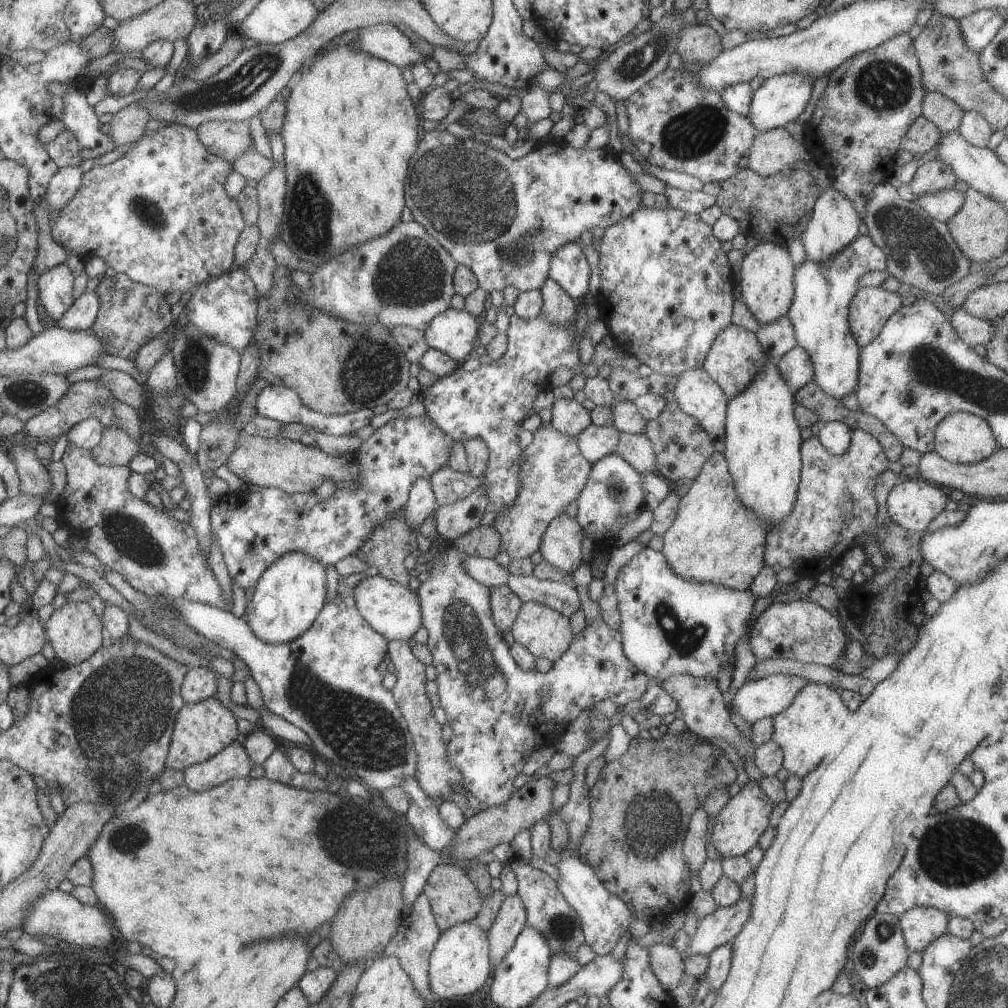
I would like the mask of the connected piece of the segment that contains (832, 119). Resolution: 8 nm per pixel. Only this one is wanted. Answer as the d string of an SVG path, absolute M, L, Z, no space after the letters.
M907 33L897 34L876 48L851 56L829 74L827 86L817 99L809 121L804 125L802 145L811 157L811 164L825 171L831 186L849 200L860 221L863 220L865 200L868 200L871 190L879 183L887 183L893 176L901 138L913 120L921 115L925 94L913 41Z

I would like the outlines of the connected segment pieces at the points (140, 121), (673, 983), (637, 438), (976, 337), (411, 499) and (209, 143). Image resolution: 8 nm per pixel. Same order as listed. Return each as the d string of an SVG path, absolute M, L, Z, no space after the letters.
M135 103L121 108L112 115L109 122L109 136L115 146L127 146L135 143L145 132L150 120L147 110Z
M651 944L647 947L649 966L663 989L670 992L679 984L684 975L684 962L681 954L667 944Z
M619 431L616 454L639 474L655 472L655 454L650 441L644 434L629 434Z
M953 307L953 312L950 316L946 314L946 319L949 320L957 338L969 347L976 345L985 347L993 336L989 321L983 321L968 314L963 307Z
M415 478L409 486L407 503L404 505L405 522L418 530L425 518L438 508L429 478Z
M205 122L194 130L207 152L231 165L241 152L253 149L248 122Z

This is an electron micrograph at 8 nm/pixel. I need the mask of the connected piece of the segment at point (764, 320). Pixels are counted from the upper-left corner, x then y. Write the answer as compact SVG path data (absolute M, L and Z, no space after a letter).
M767 242L756 244L753 250L745 254L738 269L741 276L736 285L741 291L740 298L760 325L769 324L787 315L794 294L795 268L786 248Z

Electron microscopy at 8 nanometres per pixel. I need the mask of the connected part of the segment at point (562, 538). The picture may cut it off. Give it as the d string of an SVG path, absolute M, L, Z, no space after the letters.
M565 512L547 524L538 552L563 578L570 578L583 563L580 550L582 534L579 524Z

